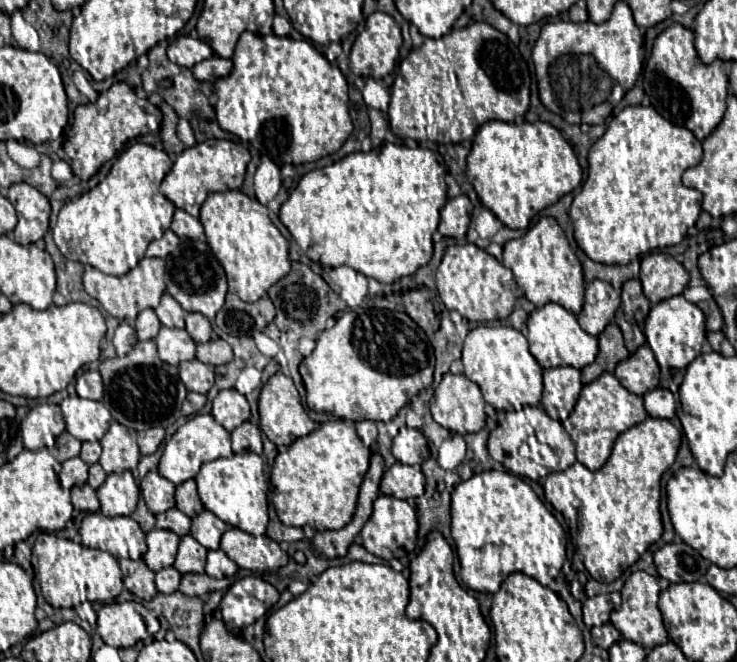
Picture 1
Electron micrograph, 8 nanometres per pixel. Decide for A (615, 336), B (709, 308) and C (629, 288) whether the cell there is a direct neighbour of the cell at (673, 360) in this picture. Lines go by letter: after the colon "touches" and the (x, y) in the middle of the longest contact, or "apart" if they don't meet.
A: apart
B: touches (703, 315)
C: touches (644, 325)

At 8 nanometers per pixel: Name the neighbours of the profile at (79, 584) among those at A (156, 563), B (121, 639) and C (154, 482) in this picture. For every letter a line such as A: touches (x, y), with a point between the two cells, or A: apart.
A: apart
B: touches (107, 603)
C: apart

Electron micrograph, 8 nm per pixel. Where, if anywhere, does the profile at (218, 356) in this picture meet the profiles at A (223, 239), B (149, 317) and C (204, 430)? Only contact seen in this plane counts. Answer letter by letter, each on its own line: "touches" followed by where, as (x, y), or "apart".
A: apart
B: apart
C: apart

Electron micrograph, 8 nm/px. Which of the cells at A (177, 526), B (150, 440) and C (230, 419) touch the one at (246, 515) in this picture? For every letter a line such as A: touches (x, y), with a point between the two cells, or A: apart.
A: apart
B: apart
C: apart

